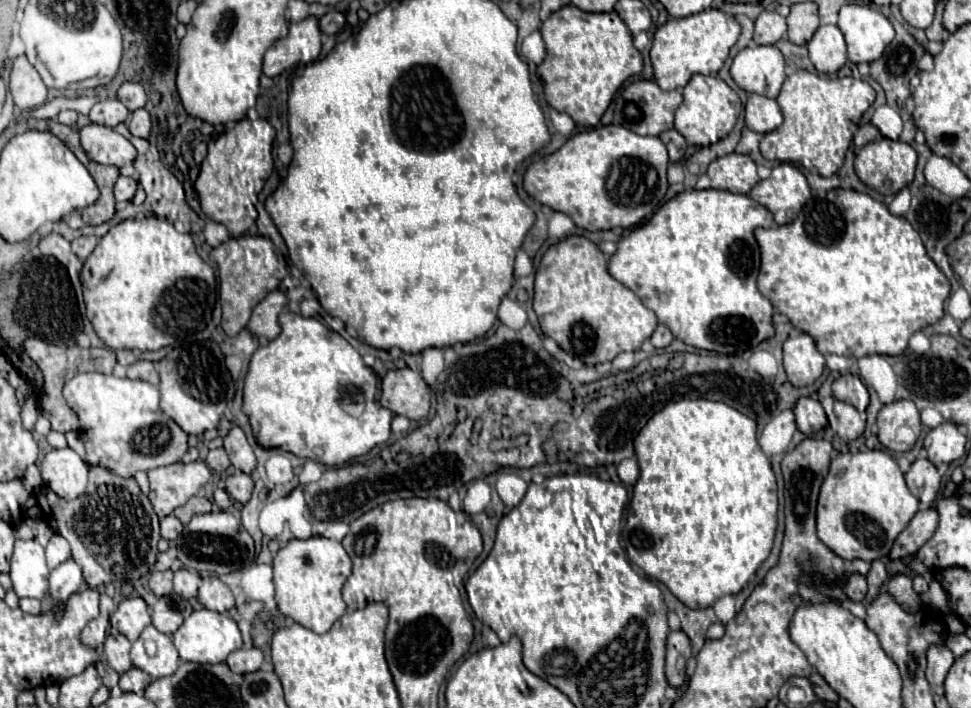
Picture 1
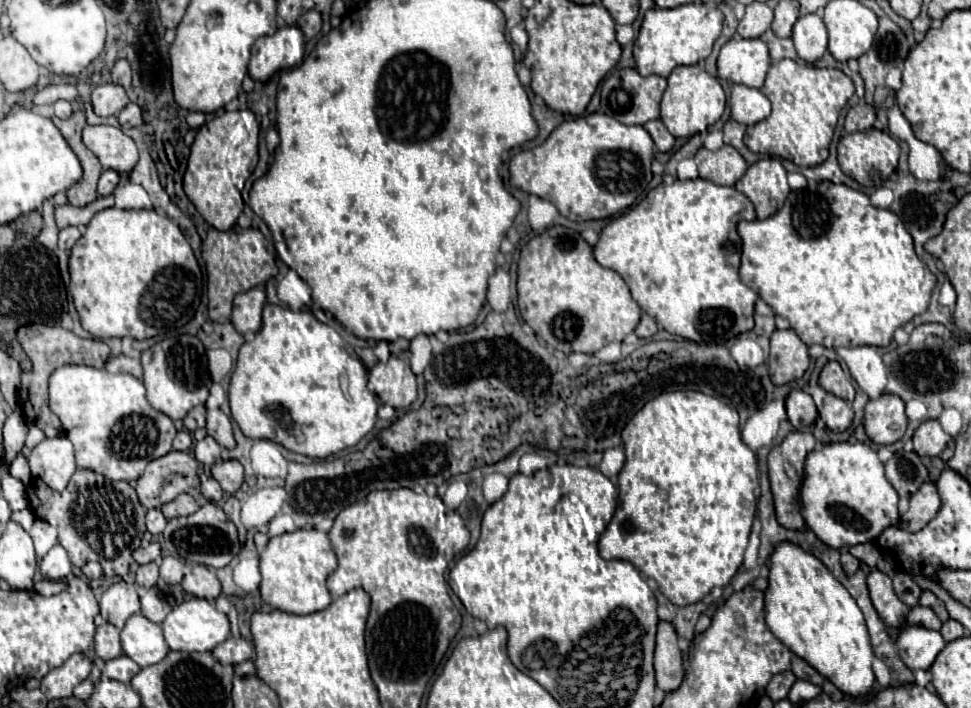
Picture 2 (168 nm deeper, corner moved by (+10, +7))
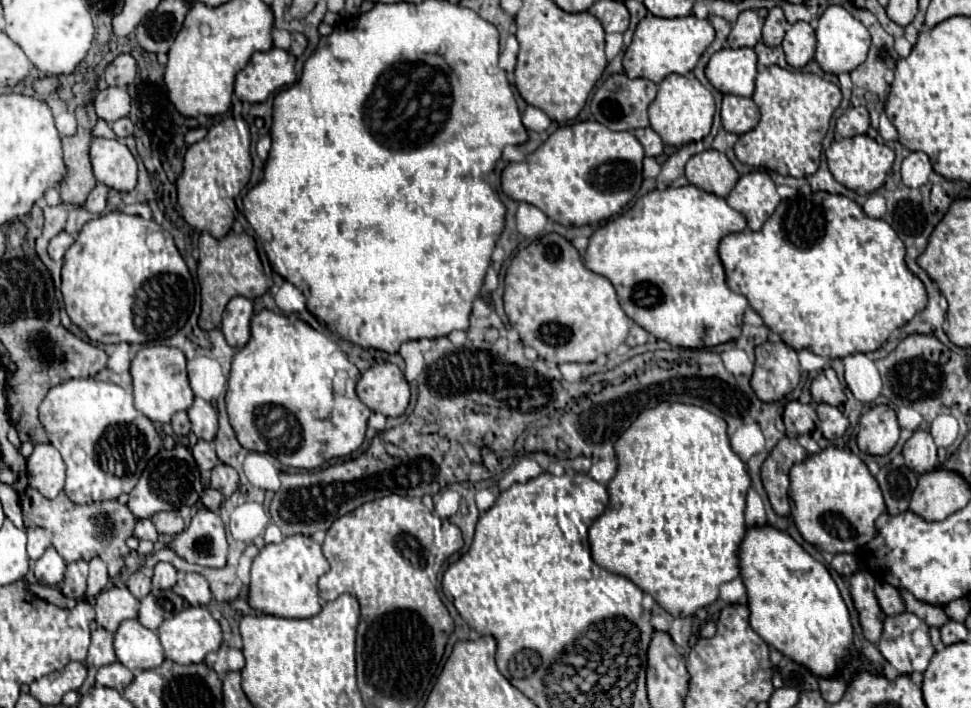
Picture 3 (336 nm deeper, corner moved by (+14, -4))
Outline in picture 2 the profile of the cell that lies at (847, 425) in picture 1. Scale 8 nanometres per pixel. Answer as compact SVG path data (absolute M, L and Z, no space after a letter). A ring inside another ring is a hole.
M826 394L820 418L826 422L826 426L830 430L844 432L852 424L854 412L852 412L852 408L848 406L846 400L842 400L842 398L834 396L834 394Z

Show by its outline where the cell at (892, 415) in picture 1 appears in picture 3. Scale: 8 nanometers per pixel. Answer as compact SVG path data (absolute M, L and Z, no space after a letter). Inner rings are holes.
M888 405L870 407L860 417L860 431L856 439L862 453L886 455L898 443L898 437L900 427L896 421L896 413Z

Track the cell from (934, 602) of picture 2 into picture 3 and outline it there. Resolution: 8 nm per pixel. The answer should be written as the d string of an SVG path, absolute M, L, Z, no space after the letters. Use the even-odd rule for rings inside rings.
M900 591L900 595L902 595L908 611L914 613L914 615L918 615L926 625L930 625L930 627L942 627L948 621L948 617L946 617L946 613L944 613L942 607L934 607L930 603L922 603L922 601L914 599L914 595L910 595L908 591Z

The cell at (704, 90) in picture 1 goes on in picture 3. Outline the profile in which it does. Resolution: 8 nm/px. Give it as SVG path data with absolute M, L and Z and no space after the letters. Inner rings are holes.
M694 73L668 75L658 85L658 95L652 101L648 113L650 113L650 127L662 137L662 141L670 147L682 147L692 141L702 141L710 133L716 103L712 93L694 77Z

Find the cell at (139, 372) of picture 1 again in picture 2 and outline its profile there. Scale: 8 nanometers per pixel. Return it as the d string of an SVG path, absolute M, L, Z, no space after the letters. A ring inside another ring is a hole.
M116 356L116 358L112 358L106 364L106 370L110 370L110 372L126 372L126 374L132 374L134 378L142 378L140 360L128 358L128 356Z

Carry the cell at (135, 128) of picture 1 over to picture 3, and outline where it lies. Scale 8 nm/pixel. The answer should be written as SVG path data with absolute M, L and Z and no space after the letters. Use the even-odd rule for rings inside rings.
M122 117L122 119L118 119L118 121L112 125L112 129L114 129L114 133L116 133L118 137L128 137L128 135L132 135L134 125L132 125L132 121L130 121L128 117Z

